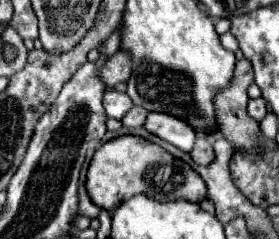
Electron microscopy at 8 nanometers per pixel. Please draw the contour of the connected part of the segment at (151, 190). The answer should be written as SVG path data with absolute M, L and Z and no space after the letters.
M128 134L108 140L96 150L86 176L86 192L98 208L112 212L136 194L144 194L158 202L186 200L200 204L202 198L206 198L206 184L202 182L200 174L194 172L184 160L174 158L164 148L148 142L146 138Z

